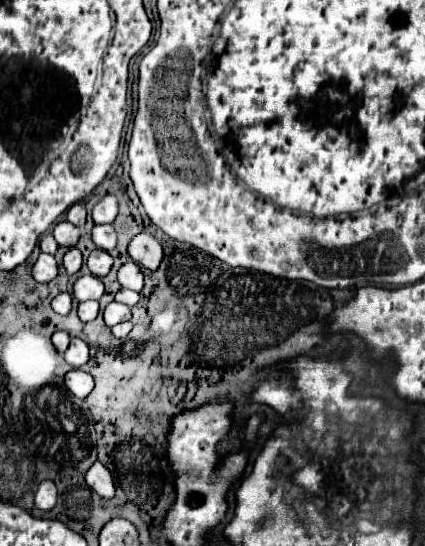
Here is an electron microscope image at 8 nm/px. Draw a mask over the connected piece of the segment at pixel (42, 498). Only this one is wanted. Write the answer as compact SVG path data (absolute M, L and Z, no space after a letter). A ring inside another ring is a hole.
M42 481L38 485L38 491L34 495L34 503L38 509L42 511L52 511L54 505L56 505L56 499L58 499L58 493L56 493L56 485L52 481Z

